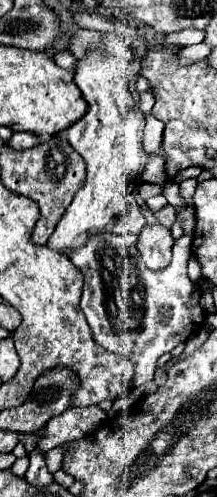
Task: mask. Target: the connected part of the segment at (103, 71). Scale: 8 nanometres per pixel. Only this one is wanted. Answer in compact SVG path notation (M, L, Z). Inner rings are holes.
M91 50L75 64L75 84L83 92L89 104L85 118L81 118L73 130L67 130L67 140L87 166L87 180L75 194L71 206L63 214L55 234L49 238L49 248L69 252L81 246L91 234L115 232L115 234L141 234L145 218L136 203L130 206L126 196L132 193L135 183L147 164L147 152L143 150L145 116L136 106L127 78L121 74L115 58L103 50Z

